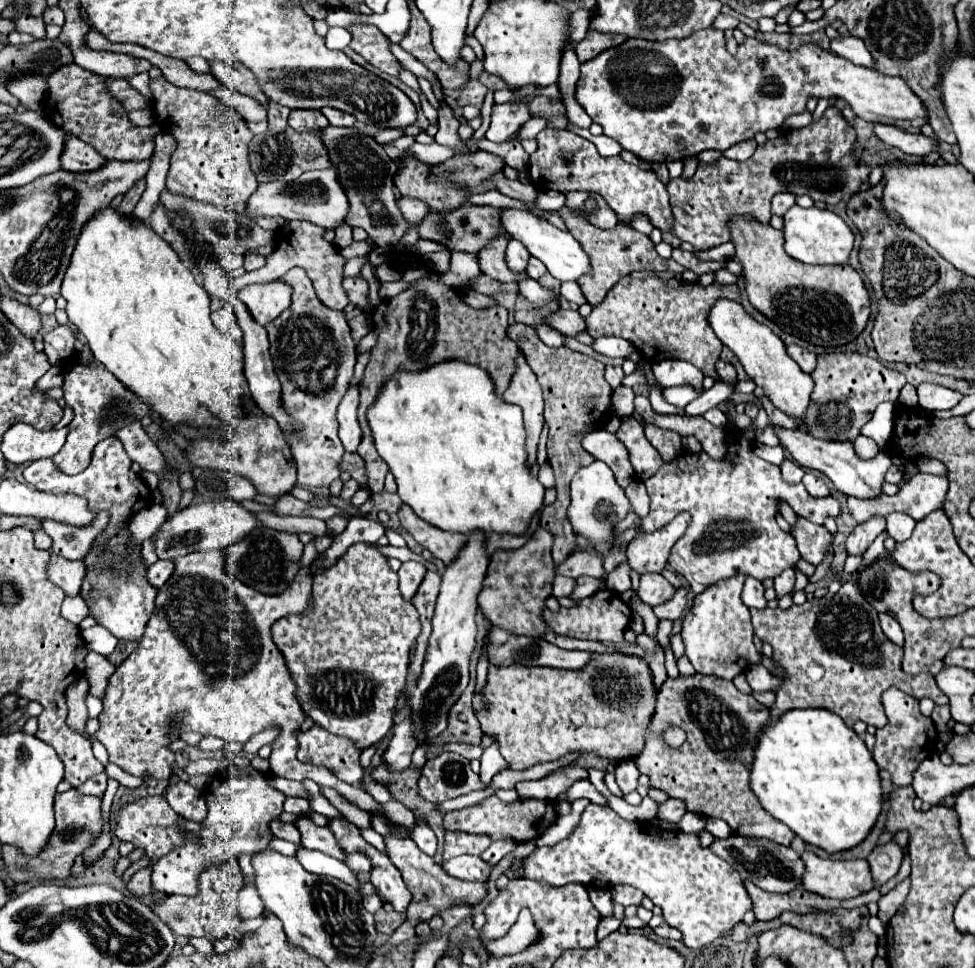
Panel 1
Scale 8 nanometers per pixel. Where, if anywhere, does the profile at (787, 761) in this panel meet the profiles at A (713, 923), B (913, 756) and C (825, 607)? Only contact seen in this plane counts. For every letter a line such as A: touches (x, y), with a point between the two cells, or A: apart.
A: apart
B: touches (874, 760)
C: touches (819, 708)

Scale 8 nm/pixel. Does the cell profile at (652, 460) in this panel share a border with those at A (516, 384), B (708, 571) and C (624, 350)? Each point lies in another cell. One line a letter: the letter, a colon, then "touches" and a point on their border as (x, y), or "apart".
A: apart
B: touches (654, 472)
C: apart

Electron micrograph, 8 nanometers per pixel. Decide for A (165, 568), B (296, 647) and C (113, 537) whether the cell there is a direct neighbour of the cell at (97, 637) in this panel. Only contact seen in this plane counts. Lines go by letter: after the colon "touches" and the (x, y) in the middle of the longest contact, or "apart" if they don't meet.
A: apart
B: apart
C: touches (108, 629)

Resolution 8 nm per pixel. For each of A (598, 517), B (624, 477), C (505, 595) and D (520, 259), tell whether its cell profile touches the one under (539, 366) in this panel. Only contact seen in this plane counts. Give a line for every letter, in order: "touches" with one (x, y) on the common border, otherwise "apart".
A: touches (569, 497)
B: touches (582, 444)
C: touches (552, 543)
D: apart

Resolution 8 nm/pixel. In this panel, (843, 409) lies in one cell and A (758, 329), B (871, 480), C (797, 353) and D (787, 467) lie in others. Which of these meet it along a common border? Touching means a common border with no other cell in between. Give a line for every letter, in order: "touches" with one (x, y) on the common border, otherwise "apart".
A: touches (787, 413)
B: touches (810, 434)
C: touches (815, 363)
D: apart

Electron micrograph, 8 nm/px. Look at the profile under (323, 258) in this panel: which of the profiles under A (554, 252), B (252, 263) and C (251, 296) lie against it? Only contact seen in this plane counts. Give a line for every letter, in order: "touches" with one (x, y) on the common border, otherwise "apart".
A: apart
B: touches (258, 268)
C: touches (259, 282)

